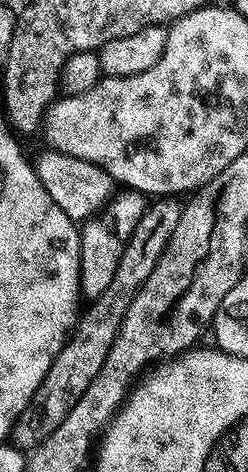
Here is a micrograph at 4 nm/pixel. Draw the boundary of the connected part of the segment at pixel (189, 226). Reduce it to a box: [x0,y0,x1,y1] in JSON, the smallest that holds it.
[130,172,224,318]

